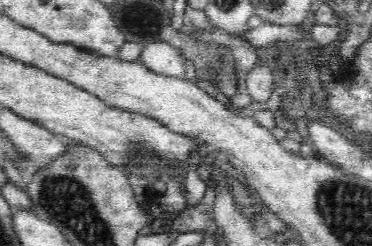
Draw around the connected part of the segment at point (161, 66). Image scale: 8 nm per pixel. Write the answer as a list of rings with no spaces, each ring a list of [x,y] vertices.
[[[152,42],[144,47],[142,65],[163,76],[183,77],[187,73],[181,50],[166,42]]]

